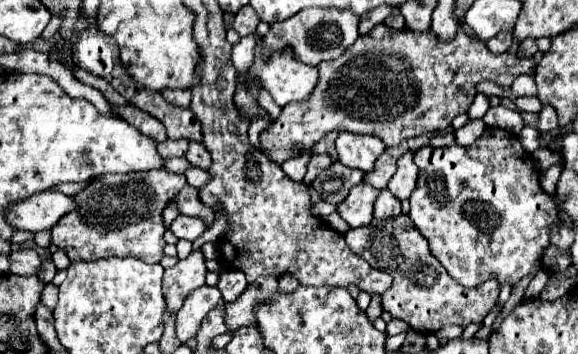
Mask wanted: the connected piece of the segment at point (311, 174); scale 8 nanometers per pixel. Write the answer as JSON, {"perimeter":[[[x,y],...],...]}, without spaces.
{"perimeter":[[[326,154],[312,156],[310,162],[308,162],[308,172],[306,172],[306,176],[304,176],[304,182],[306,182],[306,184],[312,184],[312,180],[318,176],[318,172],[324,170],[326,166],[330,166],[330,158],[326,158]]]}

